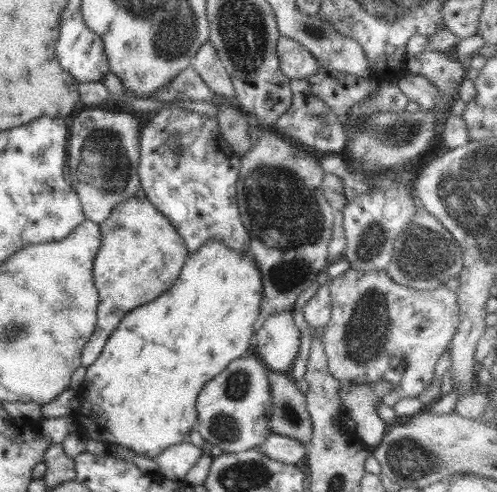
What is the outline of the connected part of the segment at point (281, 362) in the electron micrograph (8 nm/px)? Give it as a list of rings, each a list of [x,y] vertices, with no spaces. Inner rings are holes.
[[[282,311],[277,313],[269,313],[263,324],[253,324],[253,350],[258,358],[268,366],[272,371],[284,372],[294,364],[294,360],[298,356],[300,346],[300,331],[294,319],[292,311]]]

